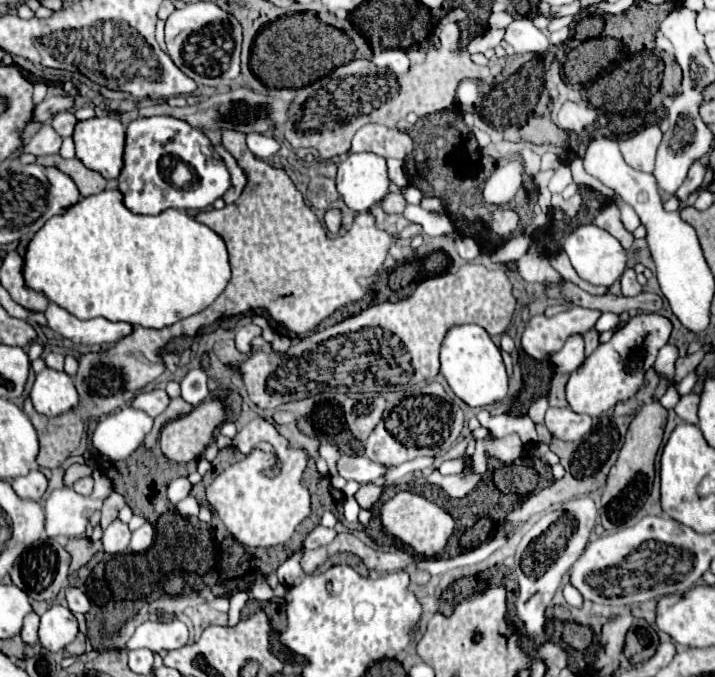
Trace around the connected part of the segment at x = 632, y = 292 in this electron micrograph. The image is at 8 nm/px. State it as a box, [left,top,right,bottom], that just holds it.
[620,268,642,297]

